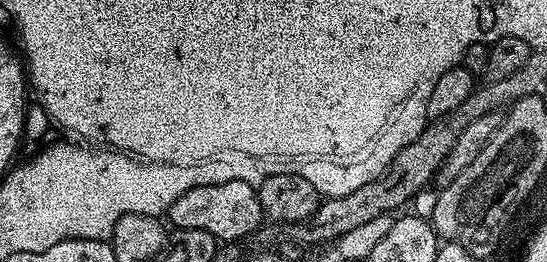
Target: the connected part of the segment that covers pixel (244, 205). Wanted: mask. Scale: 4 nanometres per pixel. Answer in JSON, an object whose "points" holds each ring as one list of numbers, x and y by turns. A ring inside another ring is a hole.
{"points":[[241,181,191,188,185,195,179,196,174,201,168,208,166,217,169,224,172,223,173,228,177,230,206,231,222,243,240,243,243,242,243,237,251,238,265,220,257,186]]}

